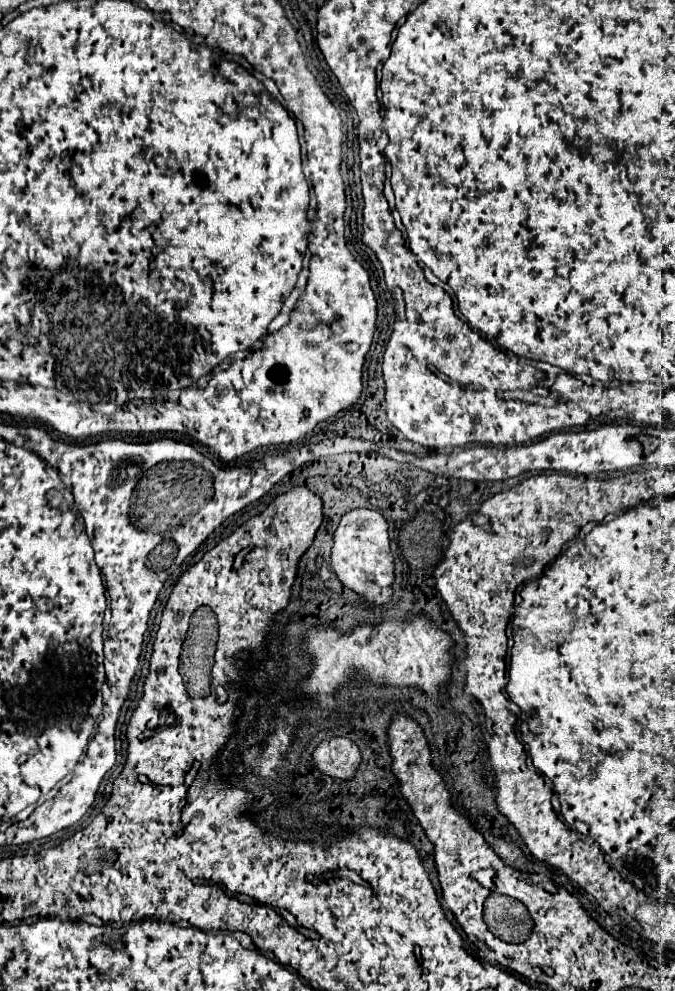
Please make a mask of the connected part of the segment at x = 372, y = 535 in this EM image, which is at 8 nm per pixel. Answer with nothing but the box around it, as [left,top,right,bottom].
[331,510,393,604]

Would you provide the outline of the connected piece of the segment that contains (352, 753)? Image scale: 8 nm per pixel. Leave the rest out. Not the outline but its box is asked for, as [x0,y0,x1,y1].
[313,738,361,780]

